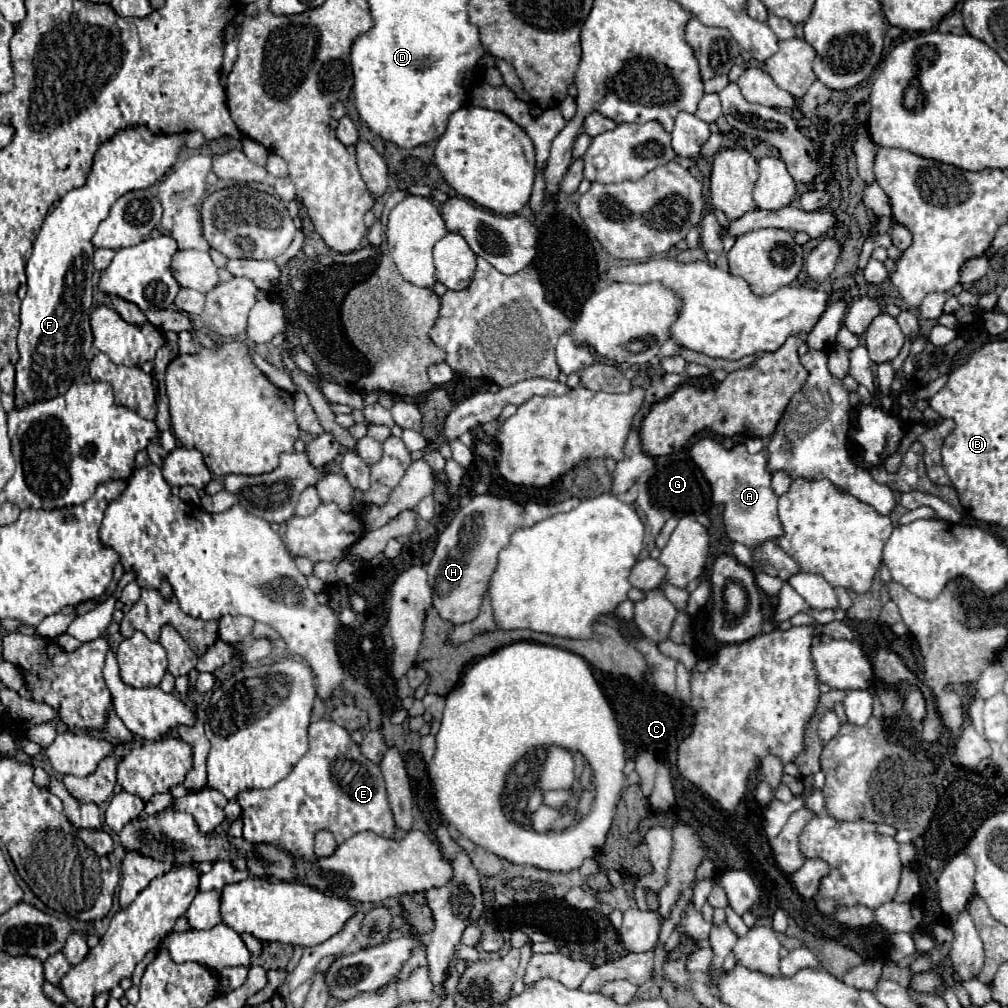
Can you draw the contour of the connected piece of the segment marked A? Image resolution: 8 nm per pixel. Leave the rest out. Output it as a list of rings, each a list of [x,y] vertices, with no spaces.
[[[703,438],[691,446],[691,458],[709,480],[713,502],[725,506],[723,522],[727,536],[733,542],[753,548],[755,544],[763,540],[773,540],[775,536],[779,536],[779,532],[783,532],[777,516],[777,496],[771,492],[771,474],[761,452],[749,454],[743,444],[725,450],[717,440]]]

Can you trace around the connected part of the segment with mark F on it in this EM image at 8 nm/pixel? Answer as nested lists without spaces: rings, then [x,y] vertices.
[[[131,126],[119,130],[113,138],[99,146],[93,158],[93,166],[87,174],[83,186],[69,190],[59,206],[45,218],[35,242],[33,254],[27,262],[27,296],[21,302],[21,328],[17,336],[19,362],[15,364],[15,408],[21,410],[39,400],[51,400],[69,390],[71,384],[79,382],[89,358],[93,358],[93,334],[89,326],[91,298],[93,298],[93,244],[91,236],[95,234],[99,222],[109,216],[111,206],[123,194],[131,190],[145,190],[153,186],[159,178],[167,174],[167,170],[177,162],[187,134],[153,134],[147,126]]]

